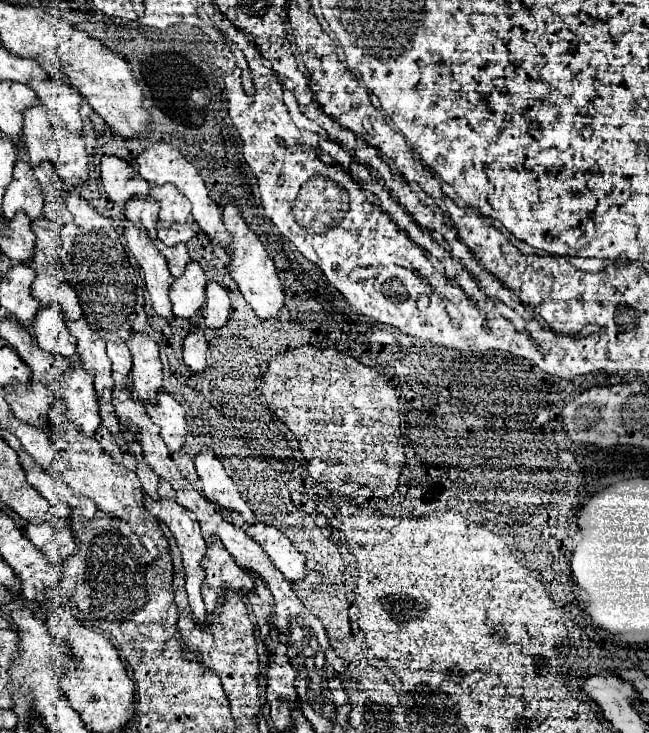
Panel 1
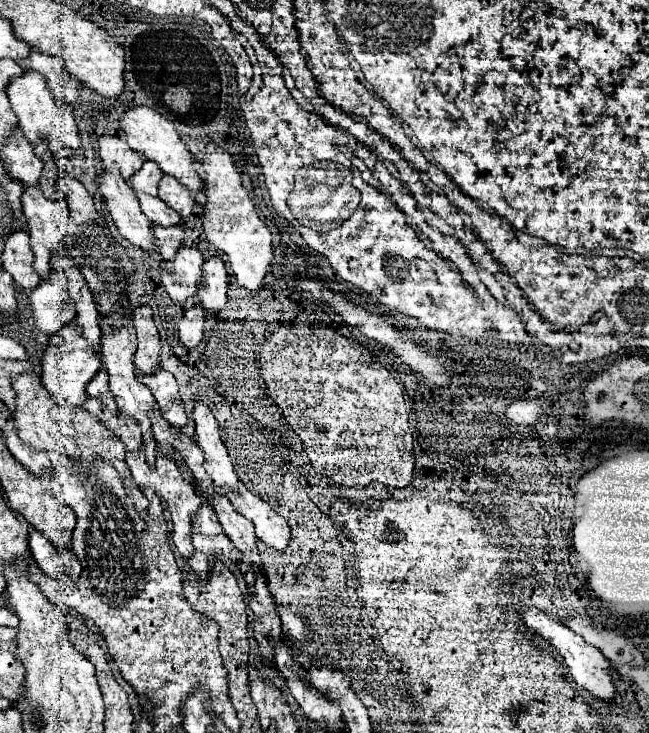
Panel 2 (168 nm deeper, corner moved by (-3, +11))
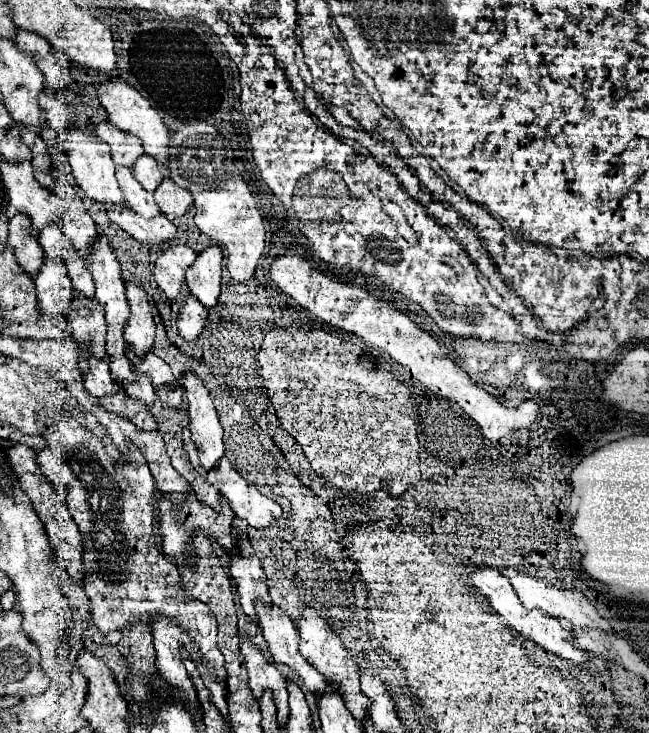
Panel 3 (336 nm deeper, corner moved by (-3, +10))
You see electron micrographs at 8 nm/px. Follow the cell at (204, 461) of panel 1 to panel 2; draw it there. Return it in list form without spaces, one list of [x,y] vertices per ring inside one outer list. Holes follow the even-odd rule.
[[[196,401],[194,421],[196,421],[196,443],[204,451],[206,473],[218,487],[236,491],[242,481],[240,481],[240,477],[232,465],[230,453],[222,441],[220,425],[216,423],[216,417],[202,401]]]

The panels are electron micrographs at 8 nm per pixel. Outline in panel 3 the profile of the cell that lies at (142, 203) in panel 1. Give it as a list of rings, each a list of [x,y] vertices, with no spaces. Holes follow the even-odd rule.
[[[148,154],[140,156],[134,164],[134,178],[148,190],[154,192],[158,184],[164,180],[164,170],[156,160],[152,160]]]

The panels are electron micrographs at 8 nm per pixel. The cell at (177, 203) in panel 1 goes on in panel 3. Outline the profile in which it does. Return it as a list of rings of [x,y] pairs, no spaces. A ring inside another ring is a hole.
[[[164,178],[154,192],[154,200],[160,206],[160,212],[166,218],[174,220],[188,210],[188,206],[192,204],[192,194],[186,188],[176,186],[170,178]]]

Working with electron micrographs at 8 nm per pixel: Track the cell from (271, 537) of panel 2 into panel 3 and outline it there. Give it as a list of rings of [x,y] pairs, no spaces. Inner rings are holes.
[[[185,428],[182,432],[182,440],[184,443],[184,449],[186,450],[189,460],[194,466],[194,469],[209,483],[214,484],[218,490],[222,490],[224,492],[224,496],[230,500],[230,506],[232,506],[232,510],[234,510],[234,514],[236,514],[236,518],[242,518],[242,520],[246,520],[252,528],[258,528],[258,530],[264,530],[264,528],[268,528],[280,514],[282,514],[282,508],[272,500],[272,498],[268,498],[268,496],[264,496],[264,494],[260,494],[252,484],[248,484],[248,480],[244,478],[244,476],[240,476],[240,472],[232,466],[232,462],[226,458],[226,456],[222,456],[220,458],[220,462],[218,462],[218,466],[216,466],[216,470],[212,470],[207,472],[200,465],[200,460],[198,456],[197,446],[191,438],[191,433],[189,429]]]

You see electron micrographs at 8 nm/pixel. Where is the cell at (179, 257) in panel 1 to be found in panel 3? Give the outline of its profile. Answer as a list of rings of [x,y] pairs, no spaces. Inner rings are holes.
[[[108,206],[106,212],[112,222],[116,222],[124,232],[128,232],[142,244],[162,244],[176,234],[176,226],[168,218],[164,218],[164,214],[146,220],[128,206]]]

